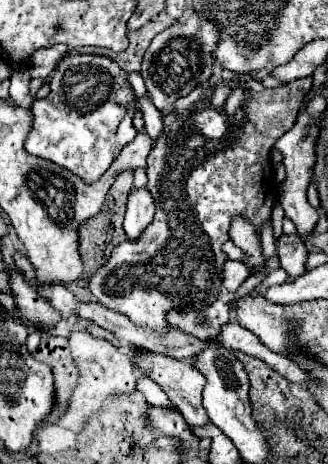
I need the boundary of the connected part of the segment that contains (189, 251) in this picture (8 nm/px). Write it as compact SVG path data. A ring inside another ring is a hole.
M220 71L186 97L176 99L172 113L162 117L162 135L154 141L148 155L146 173L148 191L156 203L154 221L136 243L124 241L114 247L108 261L90 277L88 285L98 303L128 315L140 327L170 331L172 327L166 323L166 311L174 307L200 307L200 303L206 305L218 299L222 265L226 259L222 245L228 241L230 217L240 213L250 219L256 229L270 219L276 201L276 179L270 165L270 151L296 121L296 113L310 87L312 77L296 79L278 89L268 89L248 75Z

